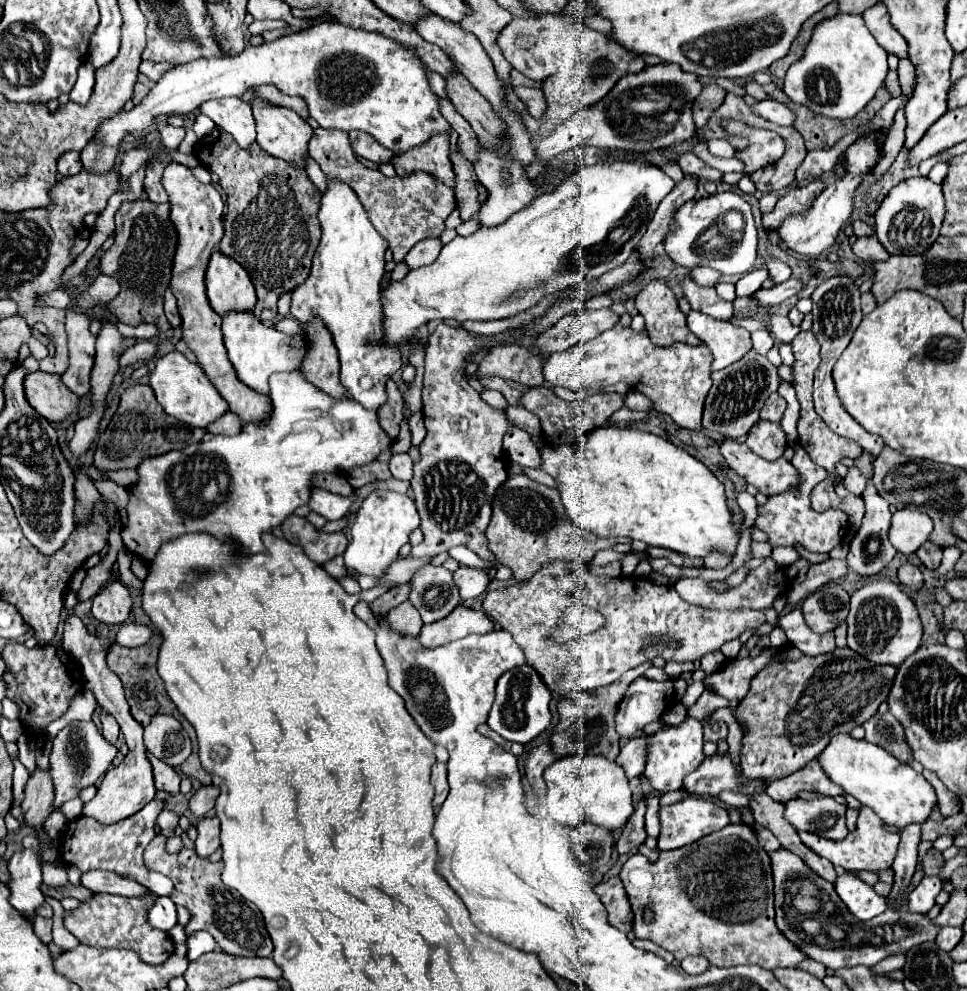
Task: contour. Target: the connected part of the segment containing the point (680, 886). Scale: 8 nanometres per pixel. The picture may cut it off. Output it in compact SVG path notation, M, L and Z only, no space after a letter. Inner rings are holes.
M728 824L720 832L700 838L700 842L688 844L680 850L660 852L656 862L650 862L642 854L632 854L620 870L620 880L634 910L636 938L648 938L658 946L670 950L676 958L676 964L682 962L686 956L702 954L708 958L710 964L716 966L756 964L764 970L774 970L782 966L796 968L798 962L806 958L776 928L770 856L758 844L754 828L748 824ZM646 908L654 912L652 922L644 922Z

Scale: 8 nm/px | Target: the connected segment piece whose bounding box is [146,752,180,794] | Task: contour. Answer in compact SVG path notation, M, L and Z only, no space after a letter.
M146 752L146 758L152 764L156 790L164 790L164 792L170 792L170 794L178 794L180 792L180 774L172 766L168 766L162 760L154 758L150 752Z

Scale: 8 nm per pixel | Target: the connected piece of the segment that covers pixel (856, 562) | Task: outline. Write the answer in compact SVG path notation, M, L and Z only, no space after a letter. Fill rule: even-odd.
M868 486L862 494L864 502L866 502L866 516L862 520L860 530L856 532L854 540L850 542L850 552L848 552L848 566L850 570L858 572L860 576L874 576L878 574L888 562L892 562L892 558L896 556L896 548L888 542L888 522L890 522L890 510L888 510L888 502L878 494L876 486Z

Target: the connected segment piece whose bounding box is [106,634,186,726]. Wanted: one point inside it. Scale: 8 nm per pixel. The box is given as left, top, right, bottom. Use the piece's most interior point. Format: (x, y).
(136, 667)

